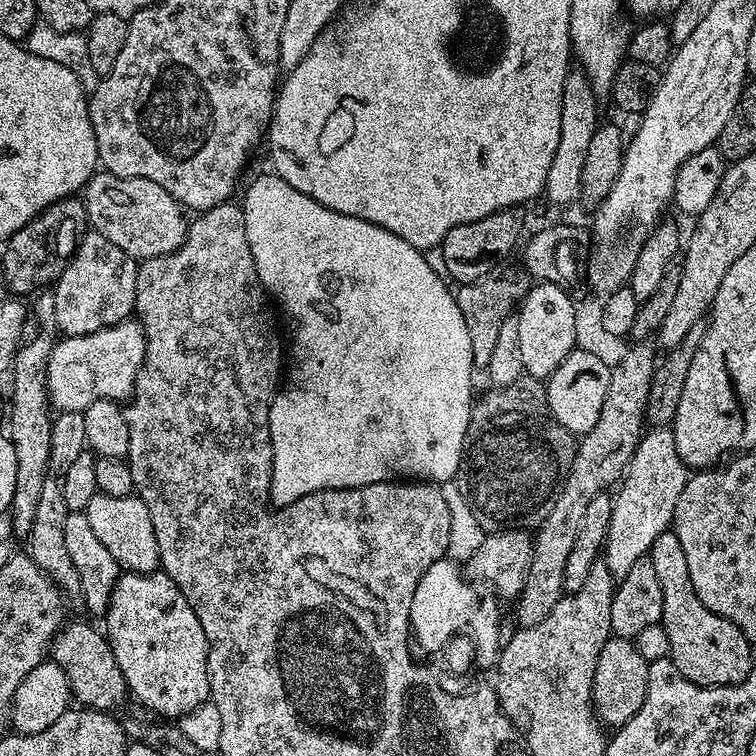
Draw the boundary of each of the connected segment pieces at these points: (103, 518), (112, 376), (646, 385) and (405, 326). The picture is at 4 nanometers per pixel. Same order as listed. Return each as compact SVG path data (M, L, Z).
M100 492L94 498L90 498L90 506L84 509L86 518L90 518L90 527L94 534L106 546L108 553L113 556L114 562L124 572L155 572L160 568L160 555L158 554L158 538L154 538L154 522L150 522L150 510L146 510L146 502L142 502L139 496L123 496L114 498L110 494Z
M129 318L94 334L64 336L52 345L48 363L48 402L57 413L82 412L94 402L129 399L146 354L140 321Z
M648 342L633 343L633 348L614 364L610 386L606 386L606 402L602 402L598 422L594 422L590 431L579 437L574 462L558 489L554 506L548 517L535 529L530 570L520 595L514 600L516 616L520 619L519 627L529 628L542 622L542 618L546 618L546 614L558 606L561 596L565 595L566 558L570 558L574 538L578 538L578 530L582 530L582 518L590 507L590 501L600 492L608 492L628 469L646 428L646 398L650 394L652 374L658 363L657 349L652 349L650 345Z
M275 174L260 176L249 186L248 193L244 196L242 214L246 218L246 242L250 242L250 254L254 254L254 266L258 270L260 284L264 287L265 293L273 301L276 299L280 303L281 310L288 315L288 320L292 323L292 360L296 365L289 372L287 369L282 383L276 389L276 396L270 406L272 481L268 487L268 494L271 503L276 508L284 508L288 504L293 504L298 498L302 498L306 494L320 492L323 488L361 488L362 486L370 486L371 484L386 484L399 480L404 482L431 482L433 485L443 486L455 481L462 468L464 439L468 433L468 423L470 422L470 414L472 413L472 405L474 403L474 395L472 396L472 372L474 373L474 365L472 363L472 351L470 350L470 333L466 331L466 318L462 318L462 310L458 310L458 302L456 301L453 289L451 287L449 289L447 288L449 285L446 283L445 277L439 271L436 273L432 269L431 262L424 257L427 255L421 249L410 246L410 242L402 242L402 238L398 238L398 234L390 234L390 230L382 230L382 226L374 226L362 218L338 214L334 210L322 206L322 202L318 202L314 198L302 194L302 190L294 190L294 186L290 186L290 182L286 182Z

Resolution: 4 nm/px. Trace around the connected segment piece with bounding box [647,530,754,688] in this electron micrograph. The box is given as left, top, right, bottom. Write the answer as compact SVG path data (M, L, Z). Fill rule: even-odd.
M674 531L663 532L654 538L654 546L648 551L647 559L658 574L658 586L662 586L662 618L666 635L670 637L668 655L678 666L685 678L707 688L720 688L723 684L740 684L754 667L752 660L753 645L744 637L742 630L726 618L706 610L694 594L690 582L690 569L686 567L686 553L682 551L682 542Z

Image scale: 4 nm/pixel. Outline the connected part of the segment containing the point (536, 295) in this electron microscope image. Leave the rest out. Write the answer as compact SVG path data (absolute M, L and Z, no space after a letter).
M533 283L515 313L523 371L533 380L547 381L577 347L576 308L564 292L559 284Z

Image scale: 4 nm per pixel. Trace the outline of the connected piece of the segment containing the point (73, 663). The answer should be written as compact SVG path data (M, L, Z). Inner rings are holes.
M65 623L52 639L50 659L66 674L72 687L73 697L83 707L97 712L116 710L129 695L128 683L124 681L122 670L114 658L114 650L108 645L107 635L99 627L91 628L88 624ZM100 631L100 632L99 632Z

